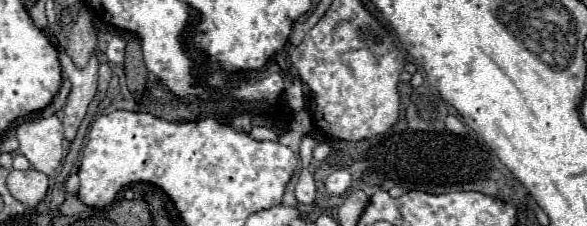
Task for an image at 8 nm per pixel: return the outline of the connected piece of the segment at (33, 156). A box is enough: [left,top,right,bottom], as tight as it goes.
[16,115,64,175]

